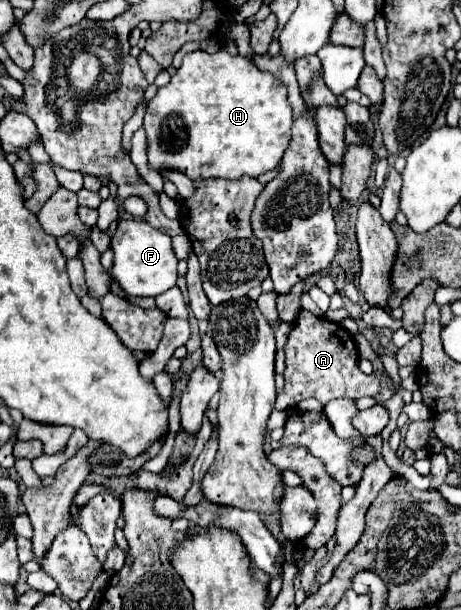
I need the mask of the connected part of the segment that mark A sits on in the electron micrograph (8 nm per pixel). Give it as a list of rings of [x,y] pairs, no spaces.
[[[303,310],[297,318],[285,346],[285,354],[285,388],[277,394],[277,410],[295,408],[305,398],[317,398],[325,406],[333,398],[377,396],[381,390],[381,380],[377,374],[367,376],[359,370],[359,354],[351,336],[339,324],[329,322],[327,318],[317,318],[307,310]]]

